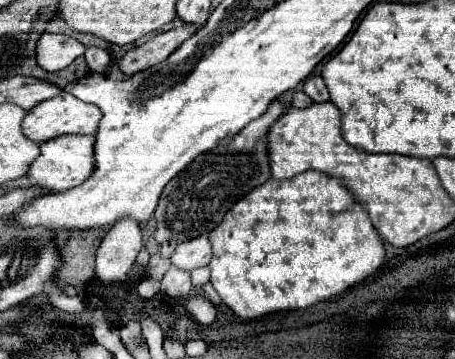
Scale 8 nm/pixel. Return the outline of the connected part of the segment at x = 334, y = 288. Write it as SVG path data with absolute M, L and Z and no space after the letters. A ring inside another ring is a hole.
M304 171L292 179L270 179L262 185L258 185L258 189L252 189L246 197L242 197L234 209L230 209L230 213L226 213L226 217L222 219L222 223L212 229L210 233L210 243L212 243L212 261L210 261L210 271L212 271L212 277L210 277L210 283L214 285L214 289L218 291L218 295L222 297L222 301L240 317L240 319L258 319L262 315L268 315L268 313L276 313L276 311L288 311L288 309L306 309L310 305L316 305L324 299L330 299L334 295L340 295L342 291L362 283L364 279L368 279L384 261L384 255L386 255L386 249L384 249L384 243L376 231L376 227L372 225L370 221L370 215L366 211L366 207L362 203L356 201L356 197L346 189L346 185L336 179L336 177L330 177L326 173L320 173L320 171Z

